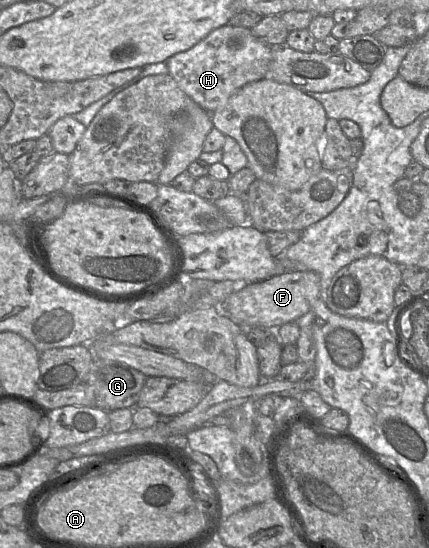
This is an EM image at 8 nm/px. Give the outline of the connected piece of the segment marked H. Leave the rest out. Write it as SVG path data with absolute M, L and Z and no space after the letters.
M226 24L190 49L168 58L166 64L178 86L212 114L243 86L267 77L272 60L273 47L258 40L251 29Z

